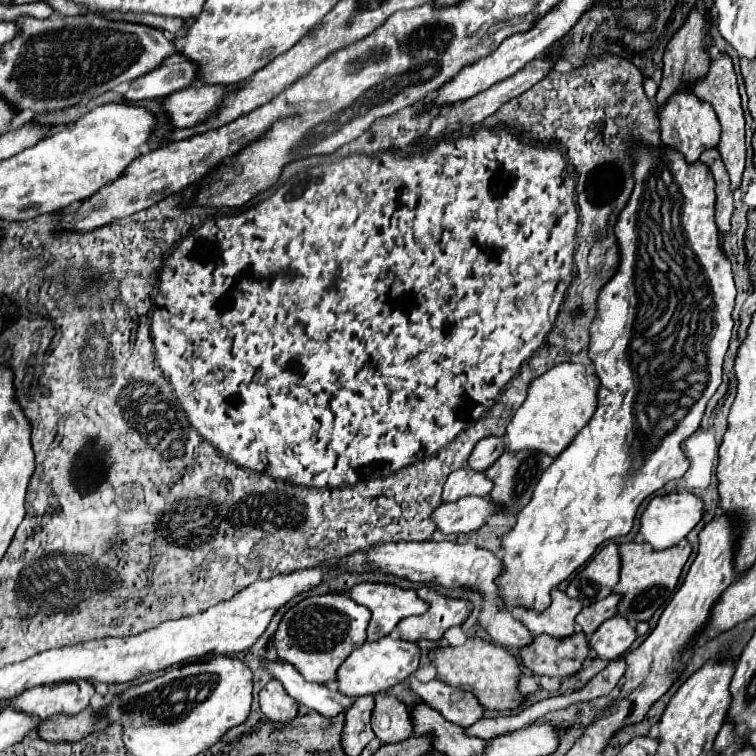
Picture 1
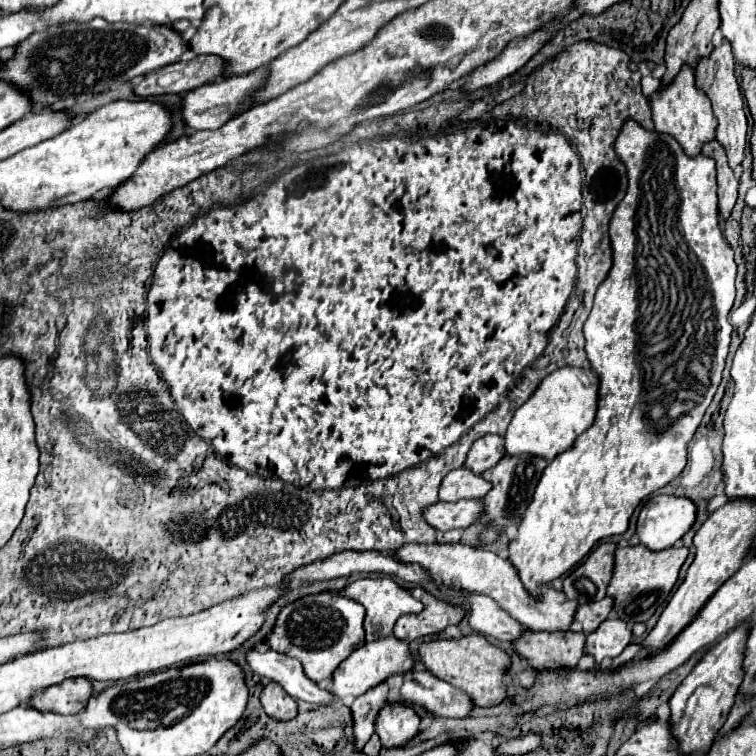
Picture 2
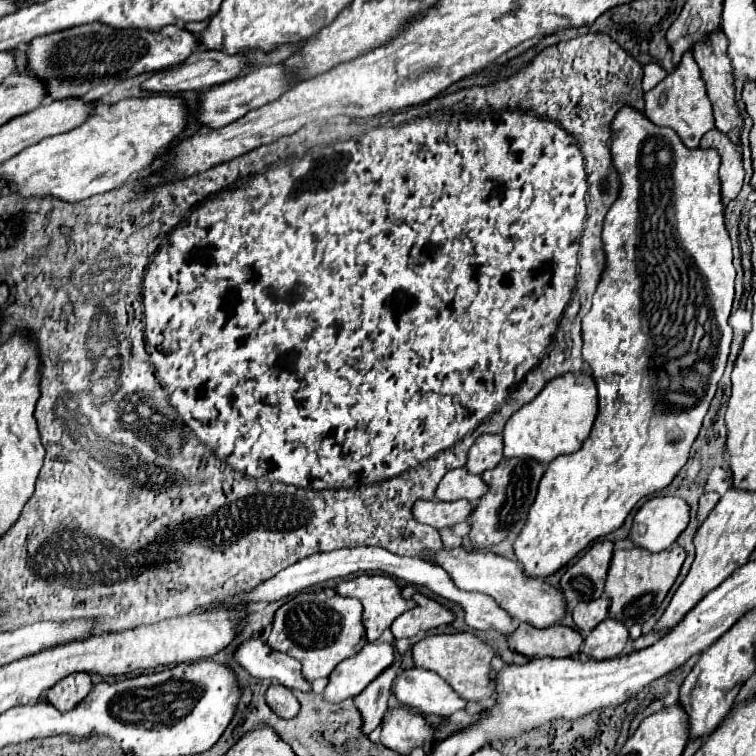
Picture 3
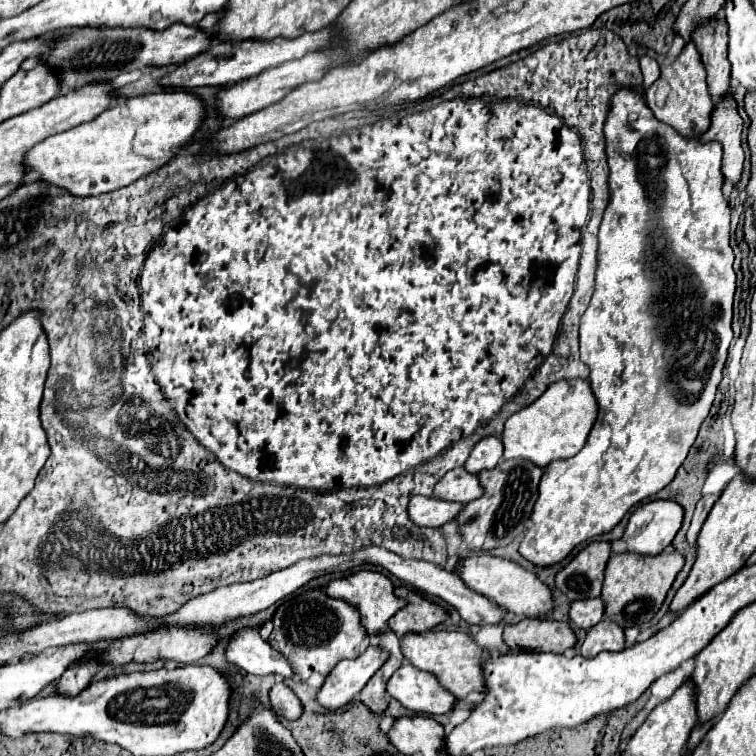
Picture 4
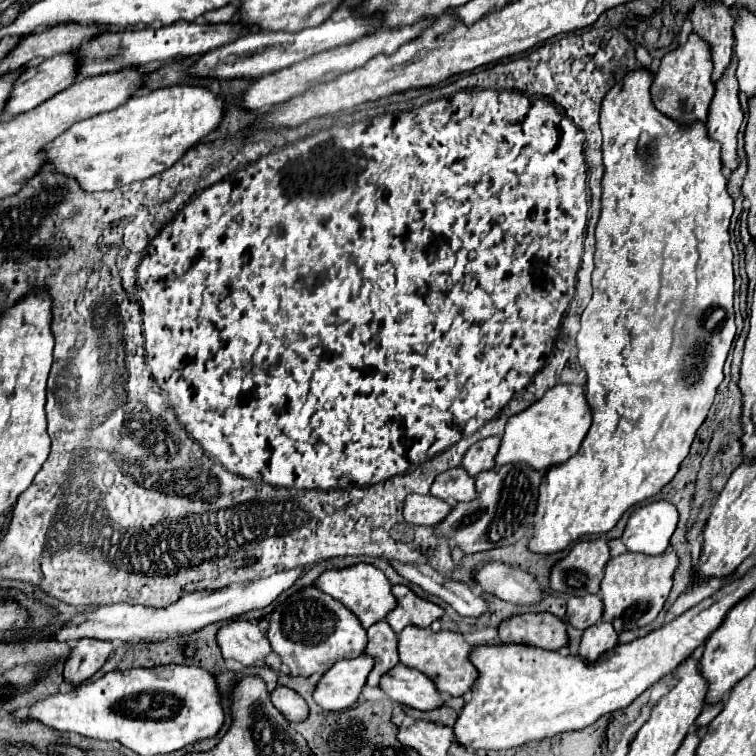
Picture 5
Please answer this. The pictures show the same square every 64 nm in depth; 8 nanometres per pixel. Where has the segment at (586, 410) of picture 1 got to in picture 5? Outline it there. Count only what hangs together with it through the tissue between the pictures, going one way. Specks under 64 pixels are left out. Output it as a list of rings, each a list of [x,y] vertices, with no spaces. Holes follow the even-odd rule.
[[[558,384],[550,388],[544,398],[508,418],[500,452],[496,454],[496,466],[522,462],[534,468],[536,472],[544,472],[552,464],[562,464],[578,452],[590,428],[590,420],[592,418],[584,398],[584,388],[578,388],[574,384]]]

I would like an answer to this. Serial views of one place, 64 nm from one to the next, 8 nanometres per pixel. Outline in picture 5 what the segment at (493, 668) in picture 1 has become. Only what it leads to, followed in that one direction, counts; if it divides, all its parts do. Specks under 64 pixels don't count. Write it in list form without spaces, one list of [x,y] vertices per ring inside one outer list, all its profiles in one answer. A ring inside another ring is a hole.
[[[408,626],[398,634],[400,662],[404,666],[410,666],[410,668],[424,672],[430,680],[434,680],[438,692],[450,694],[450,696],[466,694],[472,688],[472,684],[478,676],[474,664],[468,660],[470,650],[472,650],[472,644],[468,644],[462,638],[462,634],[450,632],[450,630],[432,632],[430,628],[422,630],[422,628],[416,628],[416,626]]]

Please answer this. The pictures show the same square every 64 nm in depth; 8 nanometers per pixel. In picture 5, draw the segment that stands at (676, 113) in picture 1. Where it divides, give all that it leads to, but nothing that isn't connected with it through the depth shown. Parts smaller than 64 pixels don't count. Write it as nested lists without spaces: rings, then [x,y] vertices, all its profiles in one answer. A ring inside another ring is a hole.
[[[690,32],[688,40],[682,46],[676,46],[674,50],[666,52],[666,56],[662,58],[662,64],[656,72],[656,80],[652,84],[652,100],[656,108],[666,116],[672,116],[682,124],[690,124],[694,120],[706,122],[712,96],[714,96],[712,48],[708,48],[708,42],[700,40],[696,32]]]

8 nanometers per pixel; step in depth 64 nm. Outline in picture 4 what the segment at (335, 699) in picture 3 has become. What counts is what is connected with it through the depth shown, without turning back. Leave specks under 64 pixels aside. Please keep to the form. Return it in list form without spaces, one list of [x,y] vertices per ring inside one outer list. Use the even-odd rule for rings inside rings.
[[[370,646],[354,660],[340,660],[326,676],[318,692],[318,702],[328,710],[344,708],[356,698],[356,694],[360,694],[360,690],[366,686],[366,682],[386,658],[388,654],[384,650]]]

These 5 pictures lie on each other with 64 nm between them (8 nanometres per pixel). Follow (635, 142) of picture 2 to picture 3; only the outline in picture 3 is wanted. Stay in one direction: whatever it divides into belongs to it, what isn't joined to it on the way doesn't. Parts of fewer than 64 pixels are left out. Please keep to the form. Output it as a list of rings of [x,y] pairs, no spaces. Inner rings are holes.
[[[622,106],[620,112],[616,112],[610,124],[610,142],[612,162],[620,176],[620,196],[604,218],[602,244],[606,266],[594,292],[592,308],[582,320],[582,358],[592,370],[600,410],[582,448],[574,454],[558,456],[548,464],[536,500],[528,512],[526,526],[514,542],[514,552],[524,564],[524,572],[538,578],[560,570],[594,538],[618,530],[640,498],[666,488],[674,480],[678,470],[686,464],[690,446],[700,432],[716,386],[724,374],[732,342],[728,318],[734,300],[736,270],[732,266],[732,244],[726,230],[724,204],[720,200],[720,154],[716,154],[716,148],[686,148],[676,132],[652,124],[646,114],[632,106]],[[662,148],[670,148],[672,162],[662,162]],[[700,316],[706,318],[704,322],[710,322],[706,332],[714,334],[714,340],[718,340],[716,362],[702,396],[694,400],[692,406],[672,404],[662,398],[654,386],[660,374],[658,368],[654,368],[654,340],[672,340],[672,336],[664,334],[668,322],[680,322],[680,318],[684,318],[684,322],[692,318],[700,320]]]

